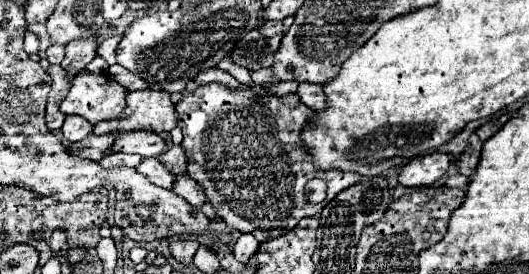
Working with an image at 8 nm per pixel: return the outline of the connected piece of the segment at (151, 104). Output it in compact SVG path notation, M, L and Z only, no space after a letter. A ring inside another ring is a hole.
M139 90L127 94L127 110L117 122L101 122L93 128L93 134L103 136L119 130L149 130L171 132L177 126L175 104L165 90Z

